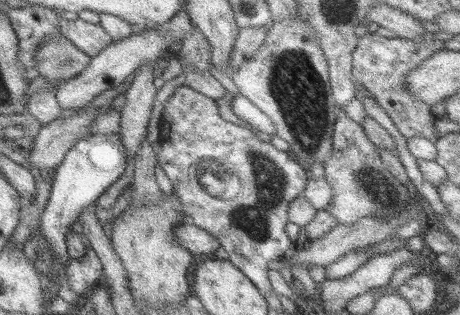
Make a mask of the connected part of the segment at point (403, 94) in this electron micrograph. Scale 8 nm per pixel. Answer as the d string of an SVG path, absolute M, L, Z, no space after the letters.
M366 32L357 38L354 50L351 53L351 81L354 85L362 87L371 99L388 115L394 128L402 137L422 137L426 141L436 142L436 130L434 130L435 116L431 108L424 102L412 98L406 90L404 77L410 69L418 67L422 61L442 50L442 41L428 40L426 42L412 42L404 38L386 38L375 33Z

